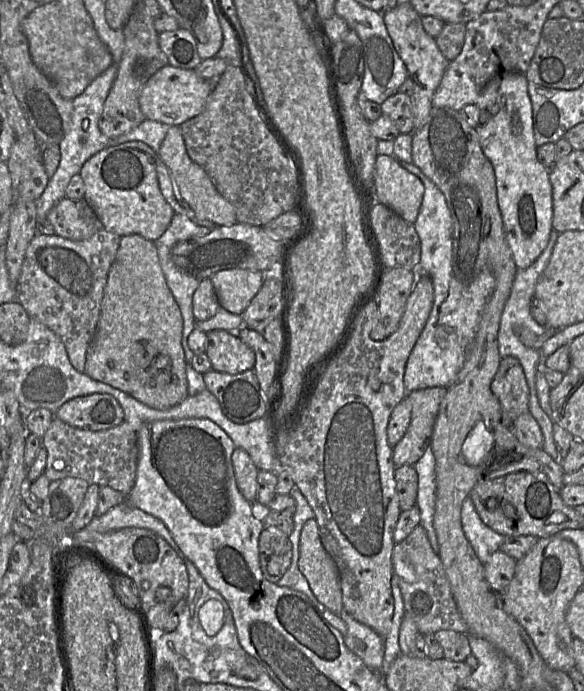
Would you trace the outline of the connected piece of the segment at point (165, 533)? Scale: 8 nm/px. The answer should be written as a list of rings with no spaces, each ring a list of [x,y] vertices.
[[[126,502],[115,506],[100,517],[94,517],[87,526],[88,529],[100,533],[107,533],[130,527],[144,528],[153,531],[162,537],[183,561],[188,561],[173,539],[168,528],[161,520]]]

